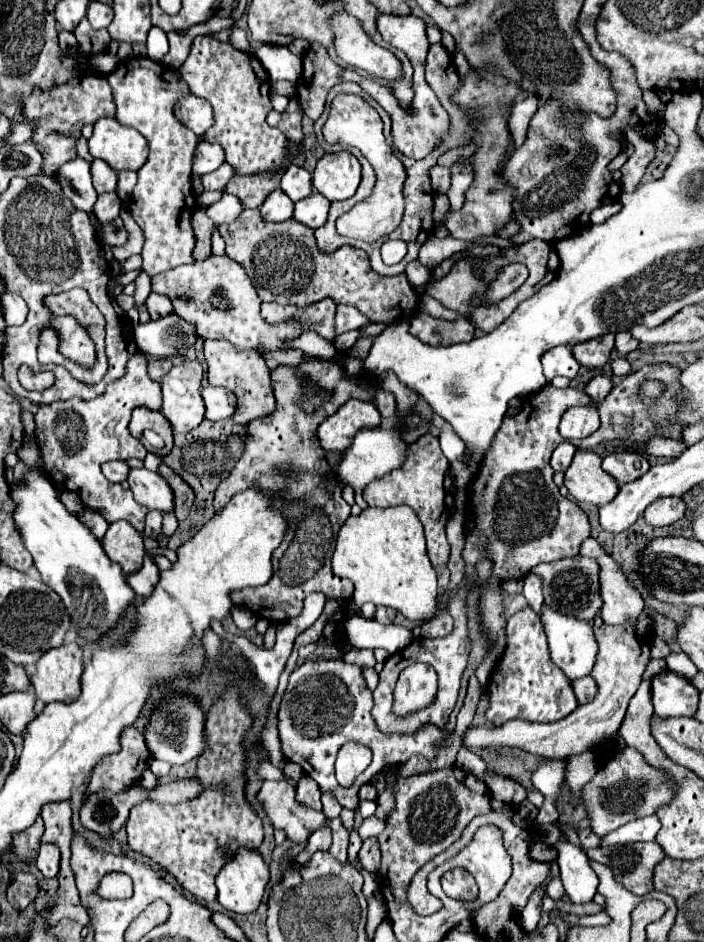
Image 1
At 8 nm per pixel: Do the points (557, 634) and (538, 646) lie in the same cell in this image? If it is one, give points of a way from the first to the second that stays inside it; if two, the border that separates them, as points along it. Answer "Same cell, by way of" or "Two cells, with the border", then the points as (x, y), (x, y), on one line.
Two cells, with the border (541, 618), (550, 646), (551, 660), (558, 669), (561, 669), (561, 672), (566, 675), (567, 680), (571, 684)

